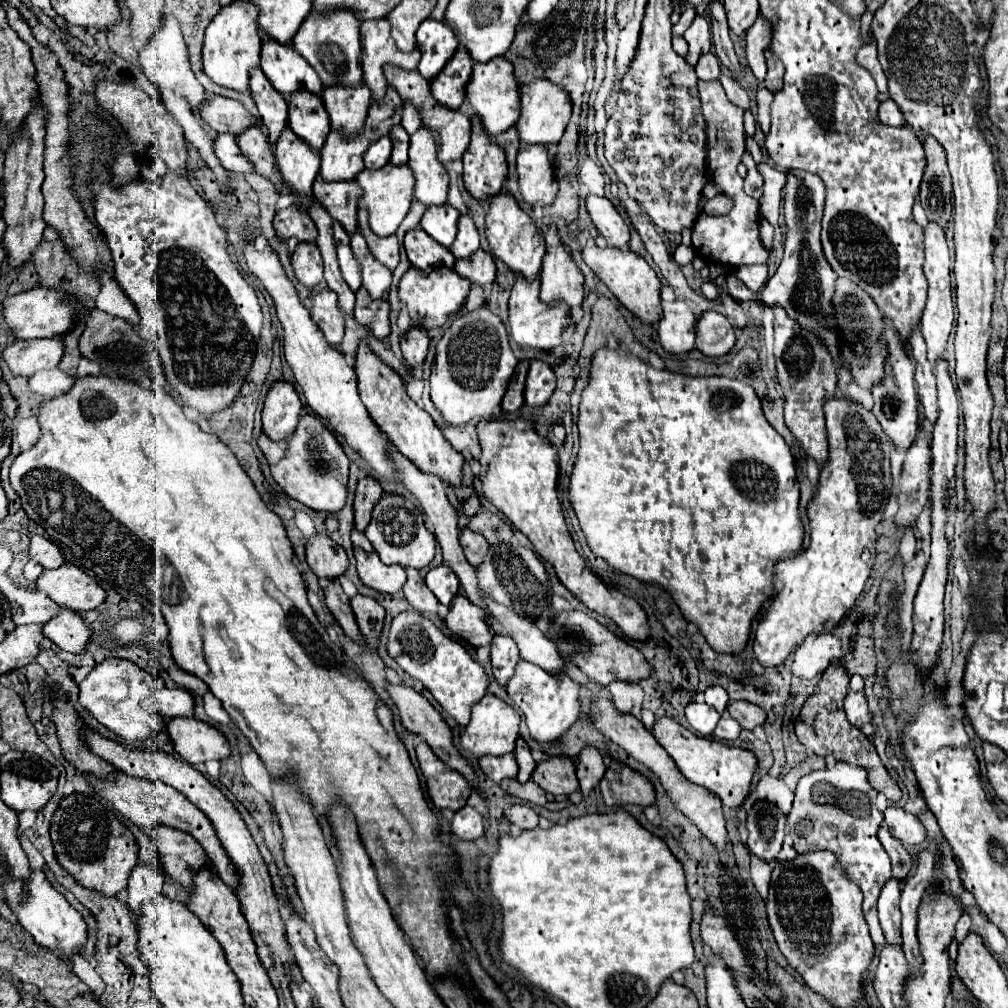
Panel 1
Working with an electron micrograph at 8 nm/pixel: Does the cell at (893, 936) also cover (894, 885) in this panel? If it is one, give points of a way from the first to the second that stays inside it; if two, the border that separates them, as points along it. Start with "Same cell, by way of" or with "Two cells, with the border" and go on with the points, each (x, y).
Same cell, by way of (884, 922)

